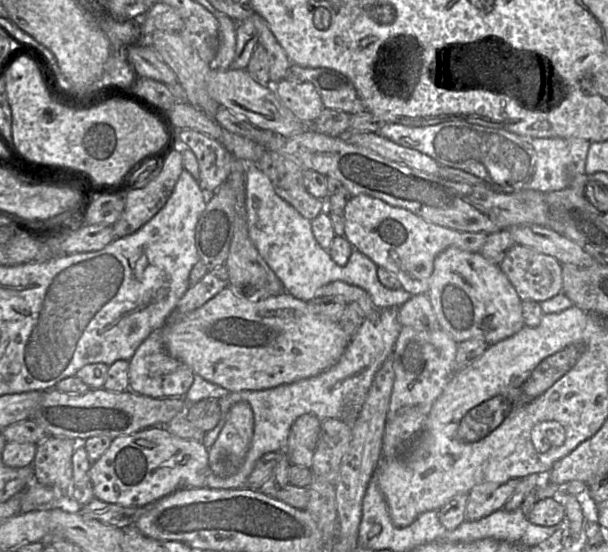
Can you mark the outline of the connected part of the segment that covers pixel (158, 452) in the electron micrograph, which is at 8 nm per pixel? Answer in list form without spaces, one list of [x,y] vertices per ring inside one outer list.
[[[154,426],[112,439],[109,448],[89,469],[94,499],[123,507],[146,506],[178,489],[203,487],[210,473],[208,448],[194,439],[176,438],[164,426]]]

